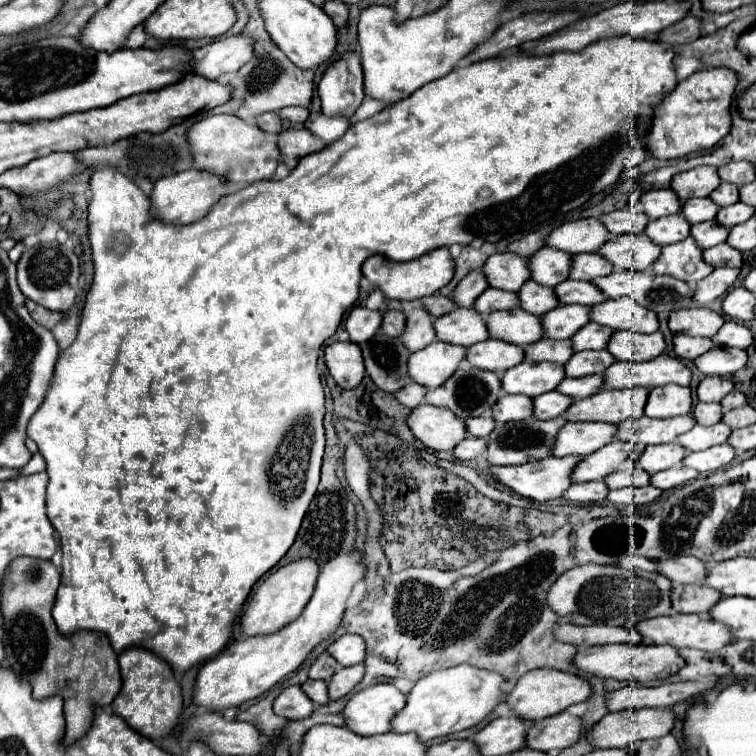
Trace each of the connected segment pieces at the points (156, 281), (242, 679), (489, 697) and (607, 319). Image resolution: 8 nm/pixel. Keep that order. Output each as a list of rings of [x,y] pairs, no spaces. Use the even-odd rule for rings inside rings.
[[[623,35],[623,37],[613,37],[613,39],[603,39],[603,41],[597,41],[589,47],[585,47],[585,51],[577,51],[577,53],[571,53],[571,51],[559,51],[559,53],[553,53],[553,55],[525,55],[525,53],[507,53],[503,57],[493,57],[493,59],[487,59],[487,61],[481,61],[481,63],[473,63],[469,67],[463,67],[463,69],[453,69],[451,73],[447,73],[445,77],[441,79],[435,79],[427,85],[423,85],[421,89],[417,89],[415,93],[411,93],[407,99],[401,99],[397,103],[393,103],[391,107],[385,107],[381,113],[365,119],[365,121],[357,121],[353,123],[347,133],[327,145],[325,149],[313,153],[313,155],[307,155],[305,159],[301,159],[301,163],[285,177],[285,179],[279,179],[279,181],[257,181],[257,183],[251,183],[235,193],[229,193],[225,197],[221,197],[213,207],[211,211],[201,219],[201,221],[195,221],[195,223],[189,223],[189,225],[167,225],[167,223],[161,223],[157,221],[151,213],[149,213],[149,197],[125,175],[121,173],[117,167],[111,167],[111,165],[103,165],[103,167],[97,167],[93,173],[91,173],[91,191],[93,191],[93,197],[89,201],[89,243],[91,243],[91,251],[93,251],[93,267],[95,267],[95,277],[93,277],[93,285],[87,293],[87,299],[85,299],[85,307],[83,307],[83,313],[81,313],[81,325],[79,325],[79,335],[77,339],[73,341],[71,347],[67,347],[65,351],[61,351],[59,359],[57,359],[57,365],[55,365],[55,373],[53,373],[53,381],[49,385],[49,391],[47,391],[47,397],[43,401],[43,405],[39,407],[39,411],[29,419],[29,425],[27,425],[27,435],[37,443],[39,447],[39,453],[43,455],[45,463],[47,463],[47,473],[49,473],[49,487],[47,487],[47,515],[55,527],[55,532],[57,538],[57,546],[61,545],[62,551],[62,566],[61,571],[61,585],[57,589],[57,597],[55,597],[55,605],[53,605],[53,619],[59,627],[59,631],[63,635],[71,635],[73,631],[77,629],[91,629],[91,631],[101,631],[101,633],[107,633],[113,649],[117,653],[121,653],[123,649],[135,645],[135,647],[149,647],[149,651],[157,653],[159,657],[163,657],[175,671],[187,671],[189,667],[193,665],[199,665],[203,661],[207,661],[209,657],[217,655],[225,643],[229,641],[231,637],[231,629],[233,629],[233,621],[241,609],[241,605],[245,603],[251,587],[255,585],[255,581],[267,573],[273,565],[277,565],[277,561],[289,551],[289,547],[293,545],[295,537],[297,537],[297,531],[301,527],[301,521],[305,517],[305,511],[317,491],[317,485],[319,485],[319,469],[321,469],[321,459],[323,459],[323,447],[325,447],[325,429],[323,429],[323,403],[325,403],[325,393],[323,393],[323,385],[321,385],[321,379],[319,379],[319,373],[315,369],[317,365],[317,357],[319,355],[313,355],[315,351],[321,349],[321,345],[325,343],[325,339],[329,339],[343,313],[357,301],[359,297],[359,281],[361,281],[361,265],[367,257],[371,255],[383,255],[391,261],[411,261],[415,257],[421,257],[433,249],[439,249],[439,247],[449,247],[453,243],[463,243],[463,245],[469,245],[469,243],[483,243],[485,239],[487,241],[499,241],[503,237],[511,237],[511,235],[519,235],[519,233],[525,233],[529,231],[533,225],[539,225],[541,221],[547,221],[549,215],[555,215],[555,213],[567,213],[583,203],[587,203],[595,193],[603,191],[605,187],[613,185],[617,181],[617,177],[621,175],[621,171],[625,167],[631,167],[631,165],[639,165],[647,155],[645,155],[645,145],[643,145],[643,139],[645,139],[645,131],[649,129],[649,119],[653,115],[653,105],[657,105],[673,87],[677,85],[675,81],[675,69],[673,69],[673,51],[669,47],[661,47],[659,43],[655,41],[649,41],[649,39],[633,39],[629,35]],[[117,237],[129,237],[127,241],[127,249],[125,253],[119,253],[113,245],[111,239],[117,239]]]
[[[359,553],[337,555],[335,559],[325,563],[325,567],[319,573],[311,601],[295,621],[291,621],[287,627],[283,627],[273,635],[235,641],[227,645],[217,657],[209,659],[199,667],[193,689],[193,703],[199,707],[207,707],[211,711],[239,707],[245,701],[261,697],[277,681],[293,673],[307,659],[307,655],[339,627],[351,589],[363,575],[365,563]]]
[[[457,665],[445,671],[435,671],[417,681],[407,695],[405,709],[393,715],[395,733],[415,733],[421,741],[447,737],[457,731],[475,727],[501,703],[501,683],[505,679],[493,671],[483,671],[469,665]]]
[[[629,297],[605,299],[603,303],[593,305],[589,311],[589,319],[611,329],[631,329],[635,333],[653,333],[659,329],[653,311],[639,307]]]

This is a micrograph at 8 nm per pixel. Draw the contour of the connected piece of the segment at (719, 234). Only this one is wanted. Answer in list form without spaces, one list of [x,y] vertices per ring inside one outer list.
[[[705,221],[705,223],[697,223],[691,227],[691,235],[695,239],[695,243],[701,247],[701,249],[709,249],[713,245],[719,245],[727,239],[727,229],[713,223],[713,221]]]

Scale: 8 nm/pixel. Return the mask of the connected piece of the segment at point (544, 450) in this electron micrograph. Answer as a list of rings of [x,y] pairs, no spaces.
[[[555,417],[549,421],[539,419],[523,419],[523,421],[511,421],[505,425],[497,425],[493,433],[489,435],[487,443],[487,461],[491,465],[521,465],[531,459],[545,459],[551,455],[551,447],[555,441],[555,435],[567,421],[563,417]]]

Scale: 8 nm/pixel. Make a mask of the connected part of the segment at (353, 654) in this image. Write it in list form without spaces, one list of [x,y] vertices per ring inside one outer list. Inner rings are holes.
[[[343,635],[327,647],[327,653],[343,667],[357,665],[365,659],[365,641],[359,635]]]

